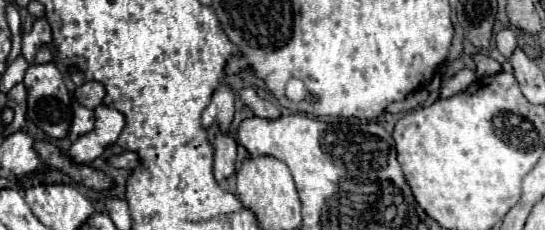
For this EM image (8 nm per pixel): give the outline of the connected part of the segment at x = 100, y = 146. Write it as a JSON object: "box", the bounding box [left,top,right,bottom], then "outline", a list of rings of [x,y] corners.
{"box":[67,106,125,164],"outline":[[[97,106],[95,110],[95,128],[81,138],[77,138],[67,152],[73,160],[79,160],[81,164],[93,162],[99,158],[109,146],[113,146],[125,126],[125,116],[119,110],[113,110],[109,106]]]}

